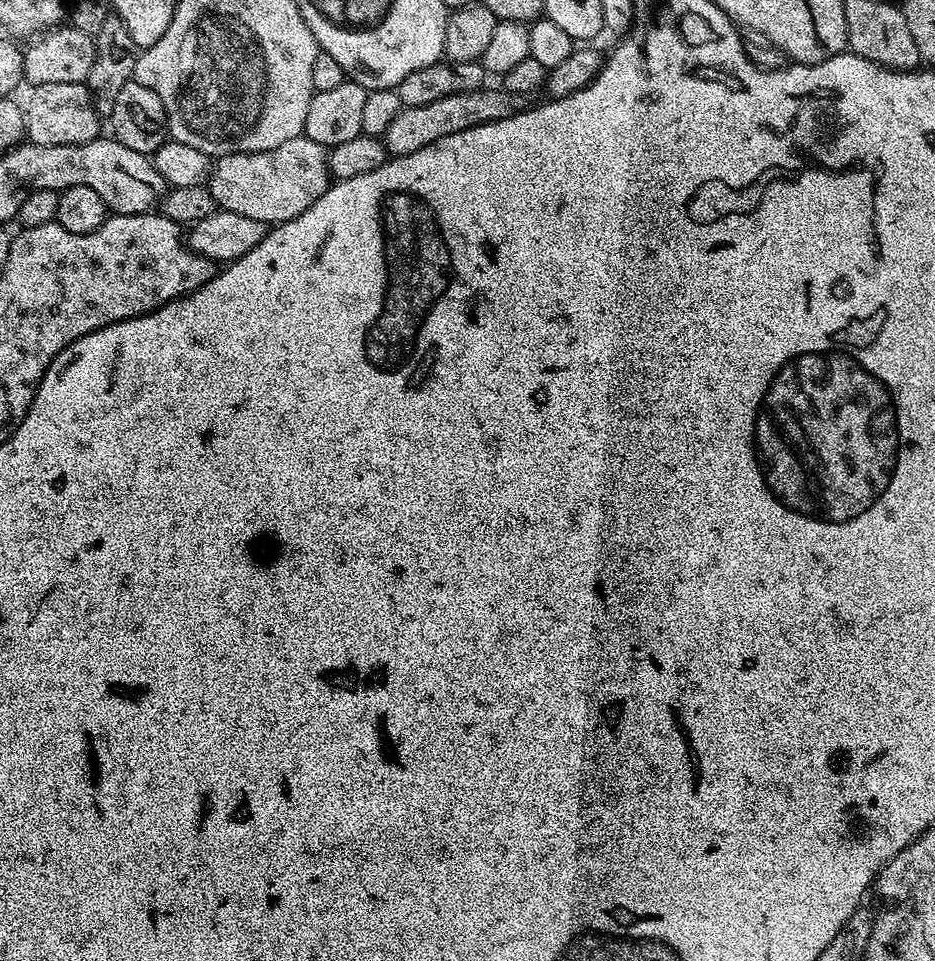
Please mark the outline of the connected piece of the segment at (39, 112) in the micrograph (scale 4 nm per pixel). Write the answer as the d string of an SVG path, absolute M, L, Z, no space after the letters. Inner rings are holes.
M46 82L31 89L28 101L23 101L24 134L31 143L42 146L85 144L101 135L102 117L92 105L87 83Z

